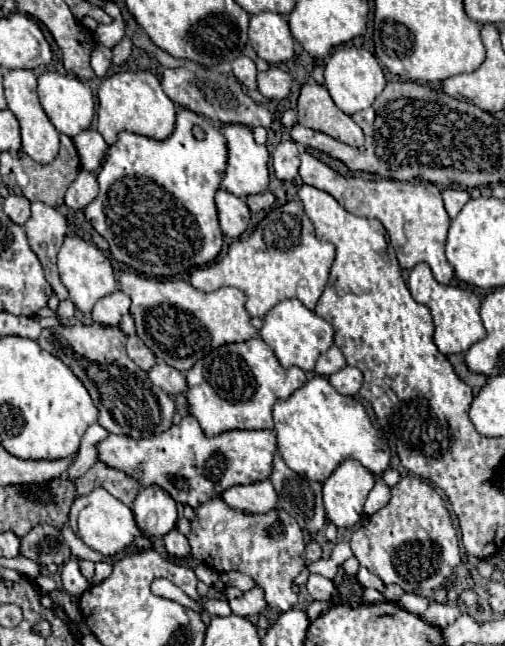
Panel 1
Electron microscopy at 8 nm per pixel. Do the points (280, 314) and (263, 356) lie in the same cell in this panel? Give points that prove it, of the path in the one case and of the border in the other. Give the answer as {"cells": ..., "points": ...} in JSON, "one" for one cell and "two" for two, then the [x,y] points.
{"cells":"two","points":[[258,335],[272,349],[282,368],[288,369],[292,366],[297,366],[309,375]]}

